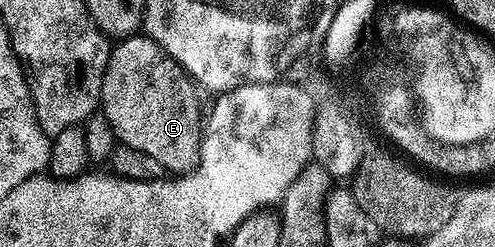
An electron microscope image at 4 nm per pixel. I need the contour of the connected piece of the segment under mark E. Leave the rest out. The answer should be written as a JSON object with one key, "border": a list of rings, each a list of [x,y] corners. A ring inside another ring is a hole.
{"border":[[[136,33],[120,38],[111,48],[99,94],[101,114],[109,121],[119,143],[129,145],[129,149],[149,153],[149,157],[161,161],[164,172],[178,177],[193,171],[199,164],[201,115],[199,119],[199,101],[195,91],[197,89],[191,76],[165,48],[148,39],[146,34]]]}

